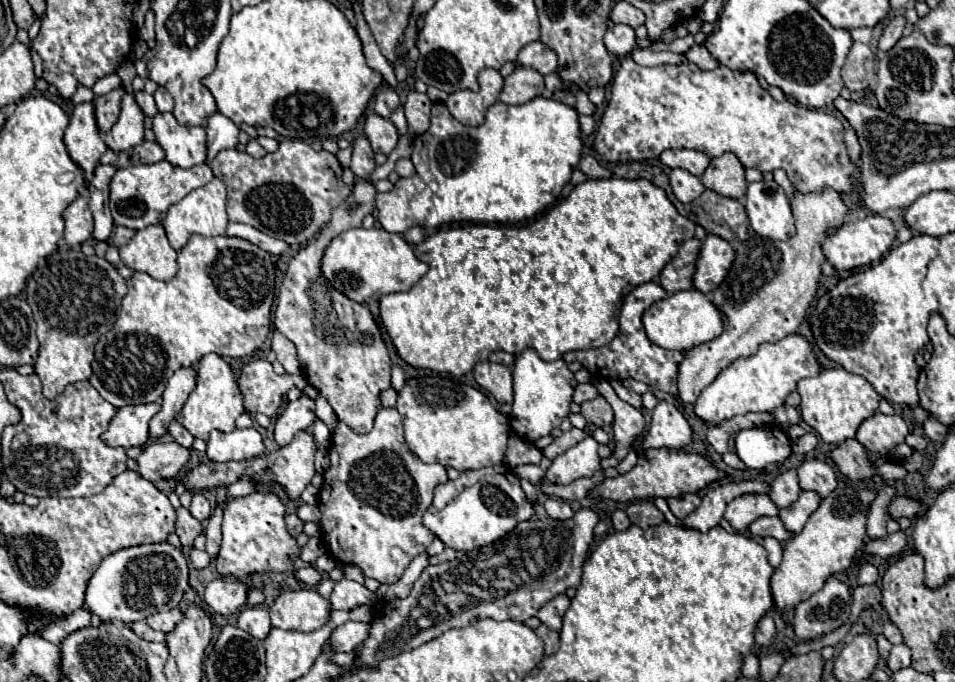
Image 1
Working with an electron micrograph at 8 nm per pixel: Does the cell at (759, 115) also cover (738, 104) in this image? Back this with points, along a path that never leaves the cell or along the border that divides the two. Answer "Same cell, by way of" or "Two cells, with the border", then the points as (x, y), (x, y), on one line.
Same cell, by way of (748, 109)

